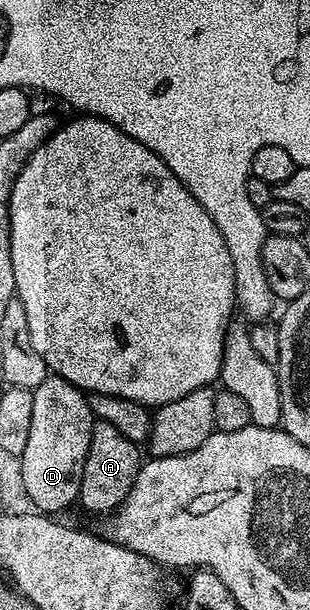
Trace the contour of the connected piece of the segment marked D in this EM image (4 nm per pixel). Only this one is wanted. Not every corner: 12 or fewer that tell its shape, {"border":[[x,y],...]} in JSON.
{"border":[[62,376],[32,389],[23,486],[38,513],[78,503],[95,423]]}

